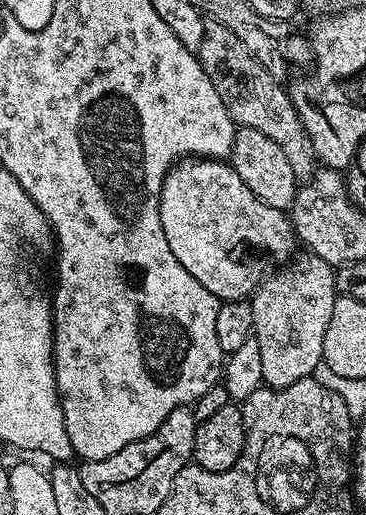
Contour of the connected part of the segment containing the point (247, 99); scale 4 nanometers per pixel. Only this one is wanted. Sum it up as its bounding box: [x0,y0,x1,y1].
[199,21,319,181]

